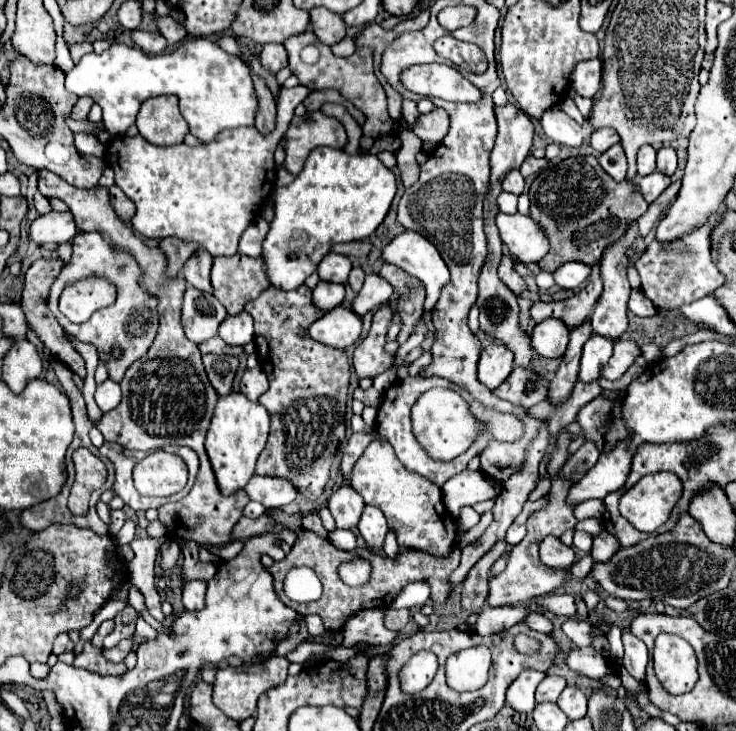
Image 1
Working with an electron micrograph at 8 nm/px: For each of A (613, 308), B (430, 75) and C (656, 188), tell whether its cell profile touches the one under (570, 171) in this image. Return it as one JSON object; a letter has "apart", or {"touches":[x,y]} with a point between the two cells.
{"A":{"touches":[616,241]},"B":"apart","C":{"touches":[642,196]}}

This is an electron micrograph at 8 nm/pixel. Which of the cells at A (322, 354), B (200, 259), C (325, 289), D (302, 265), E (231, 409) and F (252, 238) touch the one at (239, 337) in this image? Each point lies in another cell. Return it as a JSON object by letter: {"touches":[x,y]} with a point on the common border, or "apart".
{"A":{"touches":[253,323]},"B":"apart","C":"apart","D":"apart","E":"apart","F":"apart"}

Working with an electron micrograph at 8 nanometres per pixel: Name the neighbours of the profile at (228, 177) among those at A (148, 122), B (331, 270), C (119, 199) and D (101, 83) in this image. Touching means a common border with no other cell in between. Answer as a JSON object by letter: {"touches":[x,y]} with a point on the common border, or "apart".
{"A":{"touches":[158,144]},"B":"apart","C":{"touches":[128,198]},"D":{"touches":[227,128]}}

